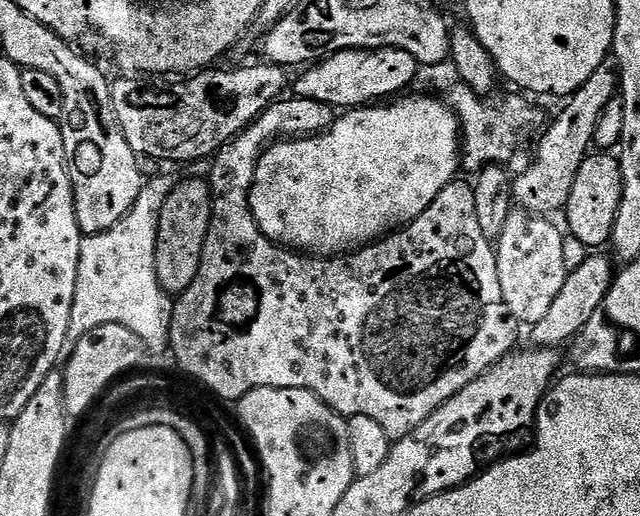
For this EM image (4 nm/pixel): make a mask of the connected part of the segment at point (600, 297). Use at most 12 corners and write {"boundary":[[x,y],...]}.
{"boundary":[[589,254],[550,311],[531,325],[535,347],[575,341],[602,306],[614,260]]}

